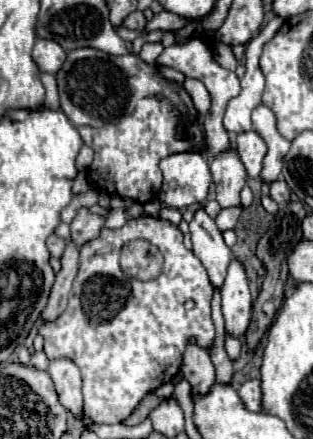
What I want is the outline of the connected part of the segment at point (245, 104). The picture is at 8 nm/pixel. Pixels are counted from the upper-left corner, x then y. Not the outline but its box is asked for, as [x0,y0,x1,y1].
[223,17,283,135]

